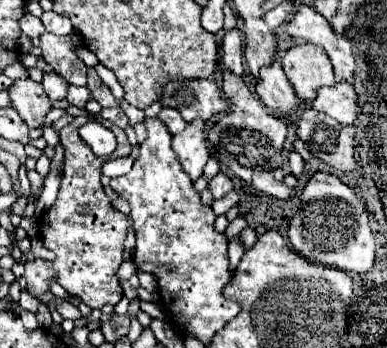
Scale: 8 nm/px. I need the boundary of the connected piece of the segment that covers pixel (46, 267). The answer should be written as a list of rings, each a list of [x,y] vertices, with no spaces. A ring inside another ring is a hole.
[[[86,115],[76,117],[72,123],[68,123],[60,131],[60,141],[66,147],[64,153],[64,167],[62,167],[62,185],[58,191],[56,203],[44,213],[44,217],[38,223],[40,237],[44,247],[54,251],[56,259],[52,263],[34,259],[26,263],[26,289],[30,295],[40,295],[50,289],[50,281],[56,277],[56,281],[72,295],[80,297],[90,309],[102,309],[104,305],[116,305],[122,299],[122,287],[116,279],[116,269],[124,261],[124,239],[128,235],[128,219],[120,211],[112,209],[110,199],[106,197],[100,175],[102,165],[106,161],[112,161],[112,157],[96,157],[92,149],[86,145],[86,141],[80,139],[78,129],[88,123],[98,121],[104,123],[106,129],[110,129],[116,135],[116,149],[114,159],[126,157],[132,151],[132,145],[122,129],[118,129],[114,123],[102,119],[100,115]]]

